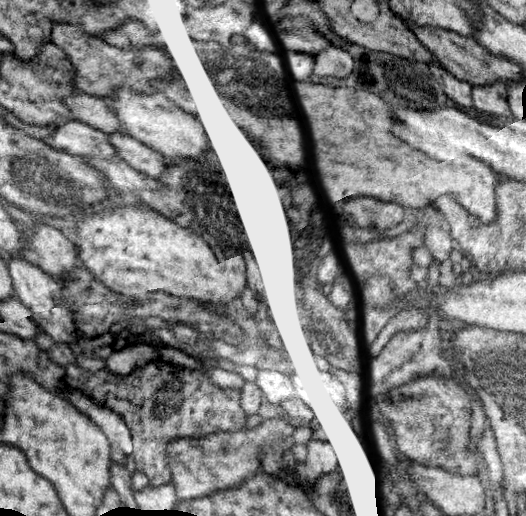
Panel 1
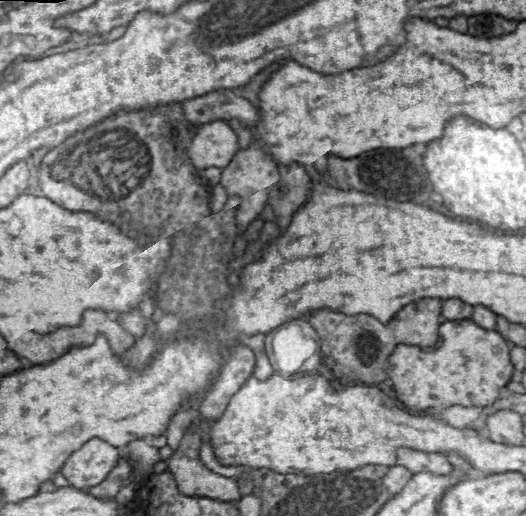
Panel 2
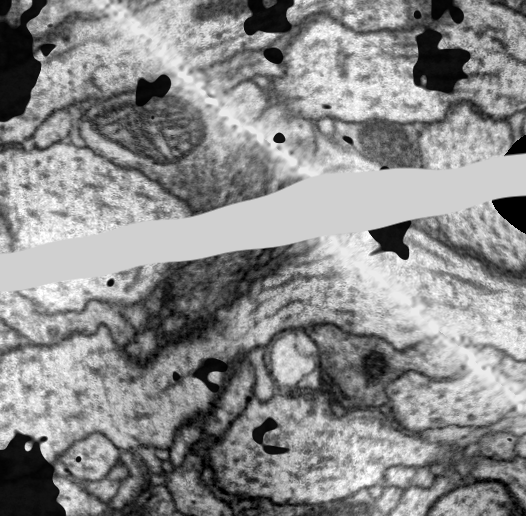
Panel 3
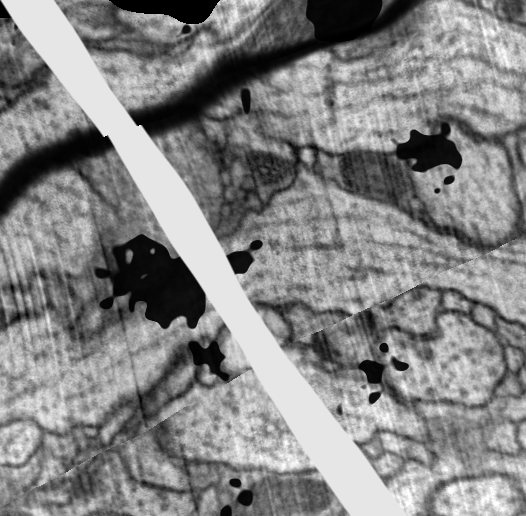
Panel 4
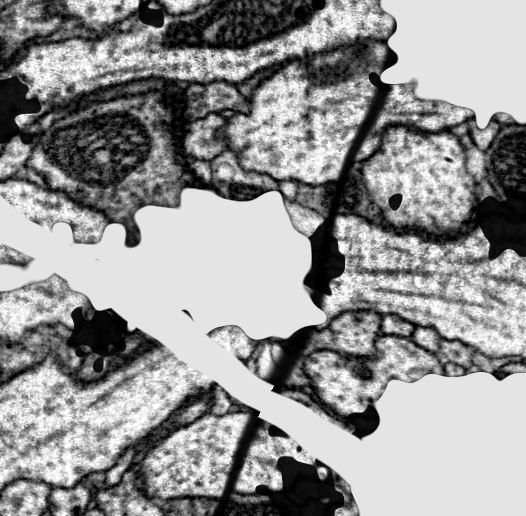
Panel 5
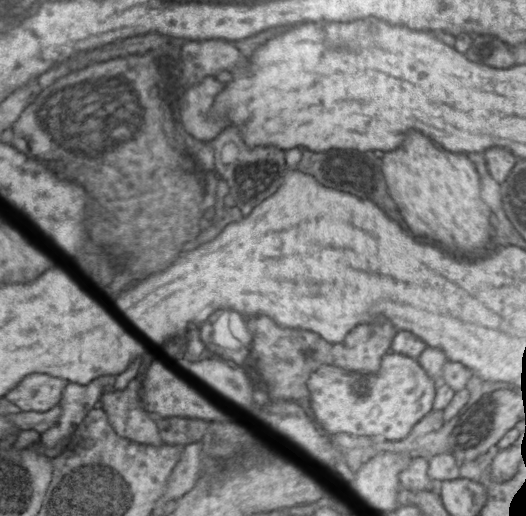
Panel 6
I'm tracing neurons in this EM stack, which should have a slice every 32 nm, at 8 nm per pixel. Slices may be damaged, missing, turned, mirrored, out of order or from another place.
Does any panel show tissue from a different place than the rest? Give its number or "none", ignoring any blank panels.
1

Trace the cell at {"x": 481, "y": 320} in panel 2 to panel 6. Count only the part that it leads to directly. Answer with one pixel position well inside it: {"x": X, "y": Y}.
{"x": 435, "y": 363}

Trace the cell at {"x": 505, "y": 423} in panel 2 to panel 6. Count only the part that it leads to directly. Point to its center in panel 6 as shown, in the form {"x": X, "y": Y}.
{"x": 416, "y": 478}

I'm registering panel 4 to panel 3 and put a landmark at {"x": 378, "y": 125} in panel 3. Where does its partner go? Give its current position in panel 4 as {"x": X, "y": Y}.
{"x": 361, "y": 157}

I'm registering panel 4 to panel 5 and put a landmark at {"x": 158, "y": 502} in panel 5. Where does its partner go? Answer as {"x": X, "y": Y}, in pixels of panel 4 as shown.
{"x": 175, "y": 462}

